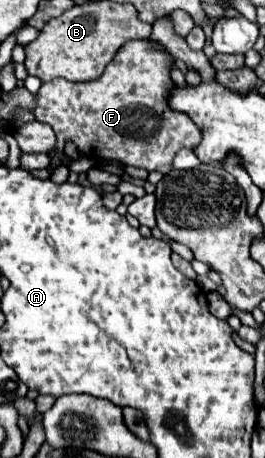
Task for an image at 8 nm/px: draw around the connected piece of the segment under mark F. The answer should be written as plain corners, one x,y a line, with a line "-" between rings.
137,39
127,41
115,55
115,59
107,65
105,73
87,83
73,83
67,79
53,79
49,83
43,83
43,87
37,93
37,107
35,107
35,119
49,123
57,135
57,143
63,149
65,141
73,141
81,155
93,155
95,159
115,159
123,165
141,167
147,171
159,171
167,173
173,169
173,159
179,149
195,149
195,143
199,143
199,129
187,115
179,111
171,111
167,107
167,95
171,95
171,87
175,87
171,79
175,59
171,53
153,39

